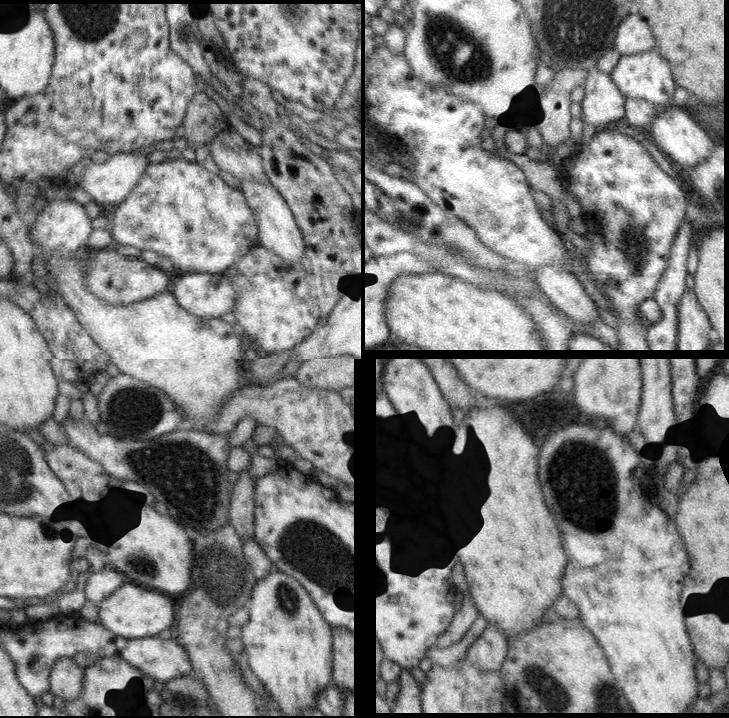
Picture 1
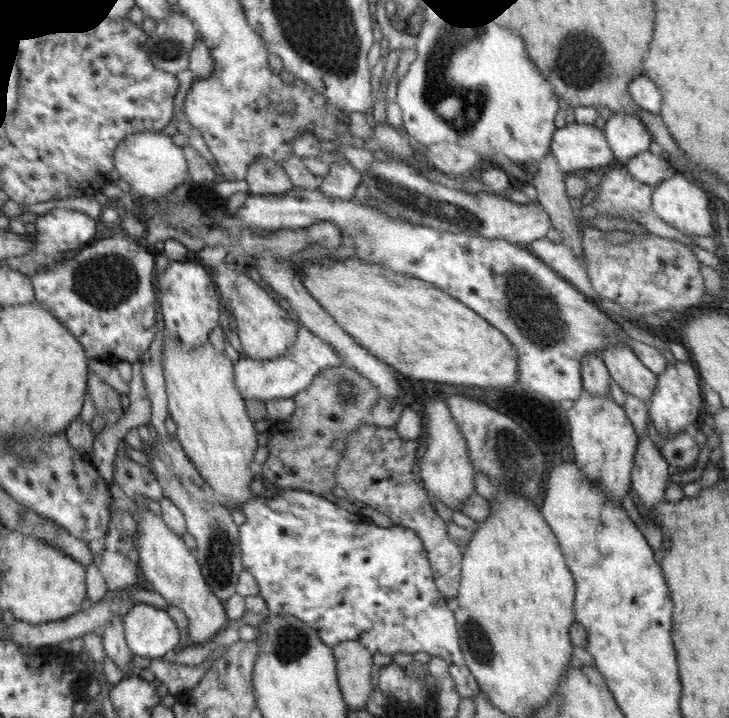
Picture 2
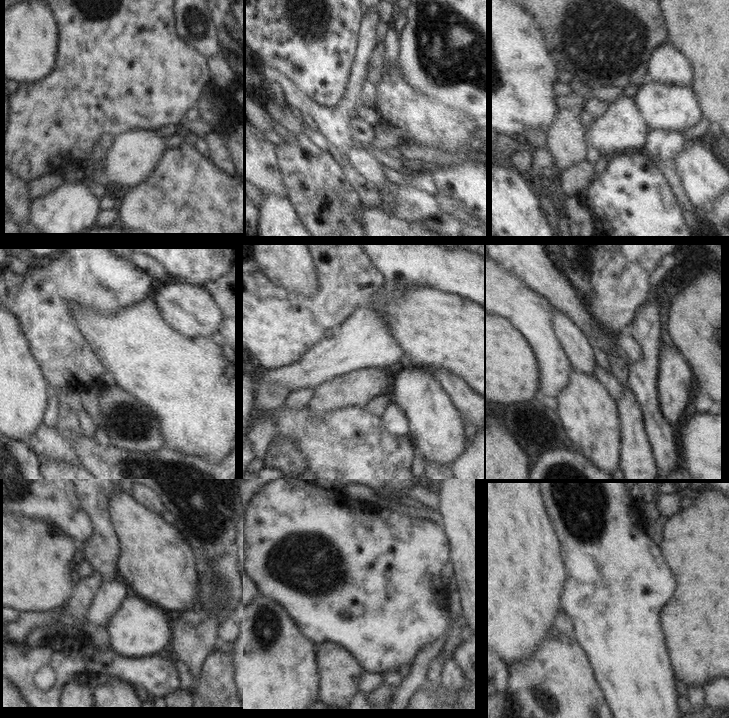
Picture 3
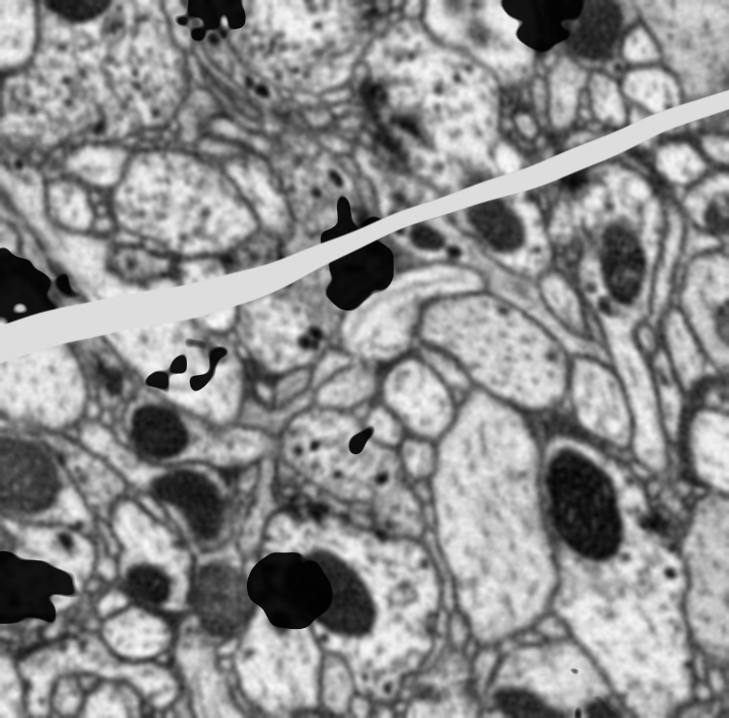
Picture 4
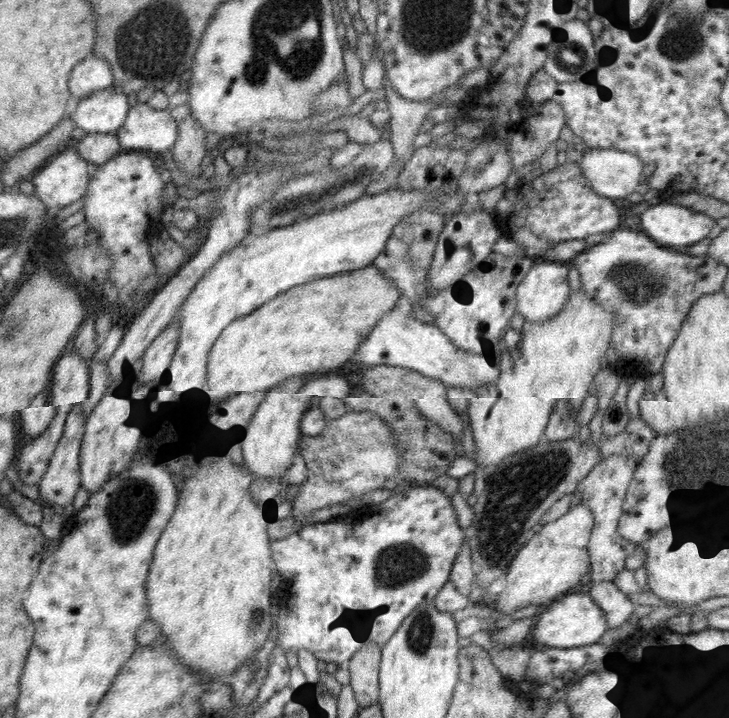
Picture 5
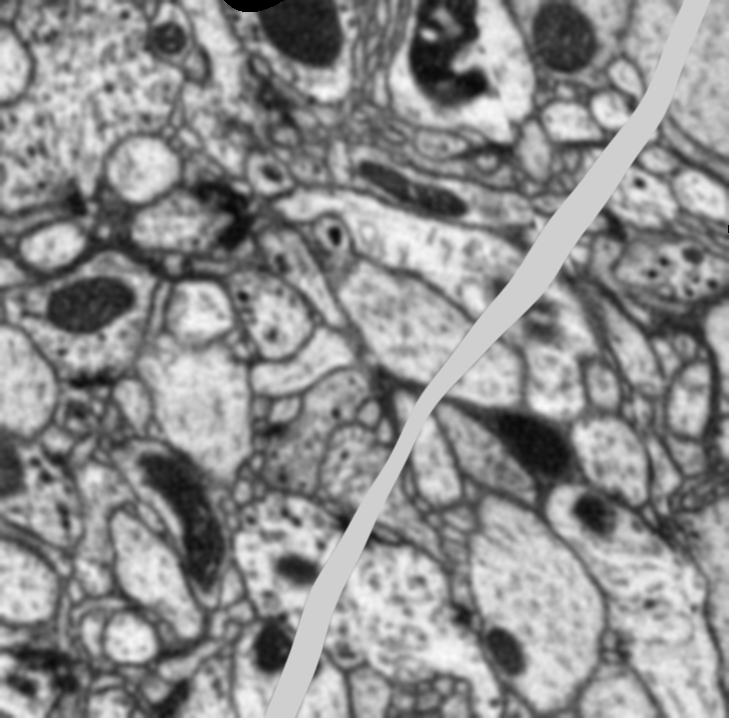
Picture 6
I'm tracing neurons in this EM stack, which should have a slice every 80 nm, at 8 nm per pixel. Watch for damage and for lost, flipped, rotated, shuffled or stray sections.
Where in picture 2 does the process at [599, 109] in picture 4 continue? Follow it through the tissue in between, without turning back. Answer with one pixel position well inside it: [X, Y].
[577, 146]

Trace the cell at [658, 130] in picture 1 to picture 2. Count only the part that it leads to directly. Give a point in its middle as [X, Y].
[682, 206]

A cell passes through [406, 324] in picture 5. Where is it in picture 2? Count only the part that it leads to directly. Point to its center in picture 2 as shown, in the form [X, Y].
[251, 379]

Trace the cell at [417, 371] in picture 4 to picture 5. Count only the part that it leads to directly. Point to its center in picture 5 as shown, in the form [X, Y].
[272, 438]

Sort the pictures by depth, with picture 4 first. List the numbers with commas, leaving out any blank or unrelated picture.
4, 1, 3, 5, 6, 2

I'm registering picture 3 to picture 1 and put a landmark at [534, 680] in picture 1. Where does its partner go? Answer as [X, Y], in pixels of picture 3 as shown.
[531, 692]

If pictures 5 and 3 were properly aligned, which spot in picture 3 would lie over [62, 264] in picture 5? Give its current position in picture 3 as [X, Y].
[692, 282]

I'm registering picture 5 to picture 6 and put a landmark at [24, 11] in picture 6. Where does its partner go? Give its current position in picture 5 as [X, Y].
[726, 48]

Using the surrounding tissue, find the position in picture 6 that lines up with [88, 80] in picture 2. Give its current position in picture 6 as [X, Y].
[96, 70]

